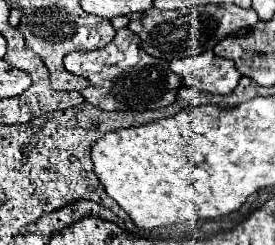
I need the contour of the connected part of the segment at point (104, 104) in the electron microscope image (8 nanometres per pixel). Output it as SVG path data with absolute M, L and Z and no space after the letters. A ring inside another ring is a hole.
M128 27L116 31L114 39L98 51L80 51L70 53L64 59L64 67L74 75L82 75L90 81L90 87L82 91L82 97L102 111L146 111L160 109L174 103L178 89L182 85L182 77L174 75L168 67L168 61L154 59L146 51L142 51L138 43L138 35L134 35Z

